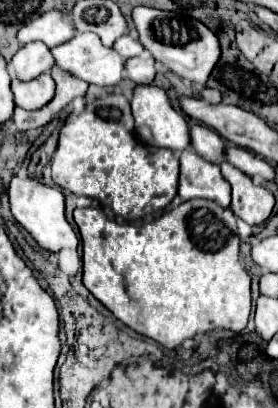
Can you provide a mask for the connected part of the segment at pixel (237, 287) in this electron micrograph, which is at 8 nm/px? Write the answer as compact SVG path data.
M198 198L198 200L182 202L180 206L164 212L160 218L156 218L152 222L142 222L142 224L130 224L130 222L118 224L116 220L106 218L106 214L102 212L102 208L76 208L74 210L74 222L76 222L78 230L80 230L82 248L84 248L84 286L118 320L122 320L126 326L130 326L138 334L144 334L148 338L154 338L156 342L160 342L166 348L176 348L186 338L200 336L202 332L208 332L208 330L214 330L214 328L228 328L228 330L234 330L234 332L240 332L240 330L246 328L248 316L250 316L250 274L238 262L238 246L240 246L240 240L238 240L238 230L236 230L236 218L234 218L234 214L232 214L230 208L222 208L214 200L202 200L202 198Z

